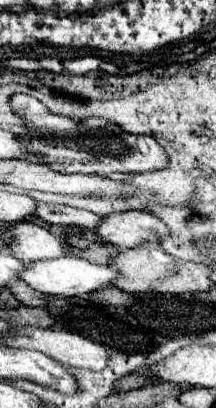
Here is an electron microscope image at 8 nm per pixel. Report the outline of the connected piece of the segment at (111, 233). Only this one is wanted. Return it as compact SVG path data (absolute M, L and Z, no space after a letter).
M125 210L105 216L95 234L117 248L129 248L139 242L155 242L157 236L165 234L165 224L149 212Z

